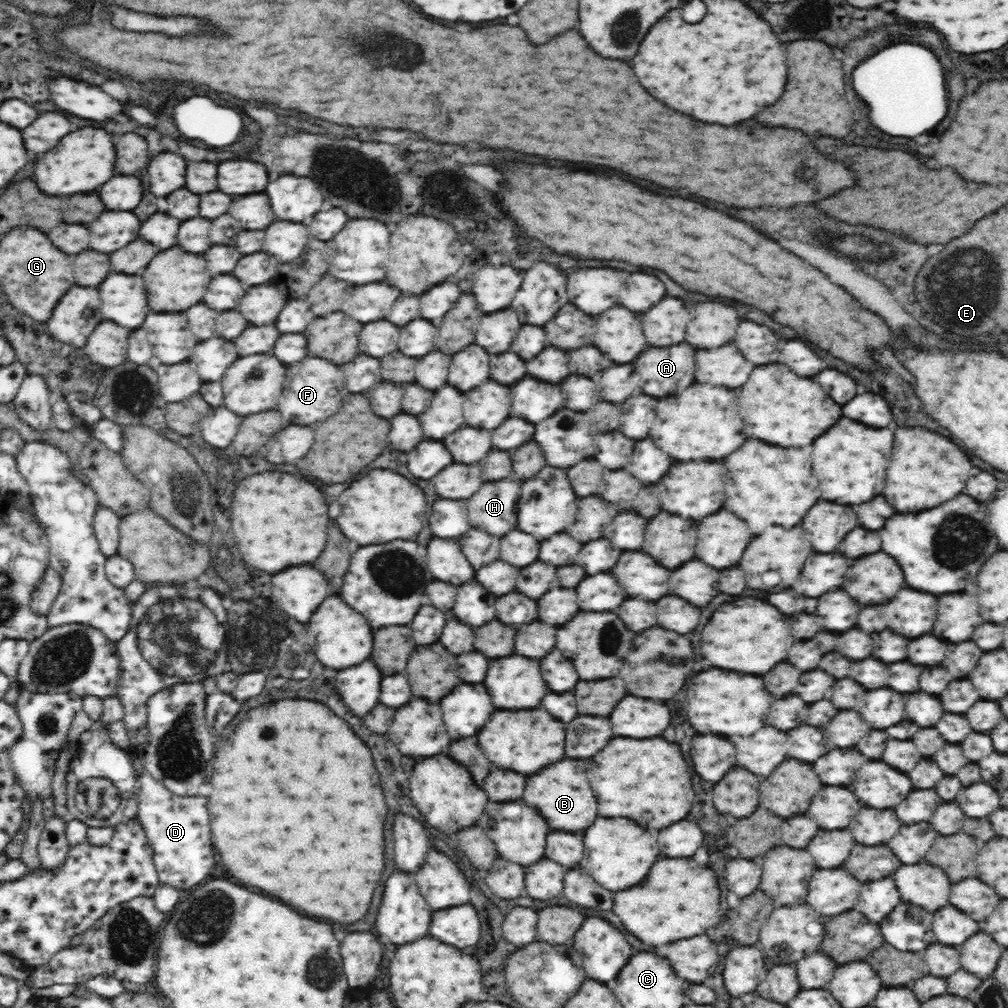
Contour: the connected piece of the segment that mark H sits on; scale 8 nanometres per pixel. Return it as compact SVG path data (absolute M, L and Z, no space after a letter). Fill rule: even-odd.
M500 480L482 484L482 488L466 500L468 518L474 528L494 536L504 536L516 528L516 504L520 498L520 482Z

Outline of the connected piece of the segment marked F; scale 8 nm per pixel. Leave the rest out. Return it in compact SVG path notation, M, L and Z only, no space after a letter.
M304 358L302 362L288 366L278 410L290 424L308 426L336 414L342 396L344 396L344 372L324 358Z

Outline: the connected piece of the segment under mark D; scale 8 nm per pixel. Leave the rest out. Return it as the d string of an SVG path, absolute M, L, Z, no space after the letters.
M142 770L131 790L136 795L136 819L152 847L152 858L159 871L159 884L168 885L180 893L203 884L214 868L214 848L210 838L210 814L206 808L208 798L204 796L177 795L159 784L152 775Z

